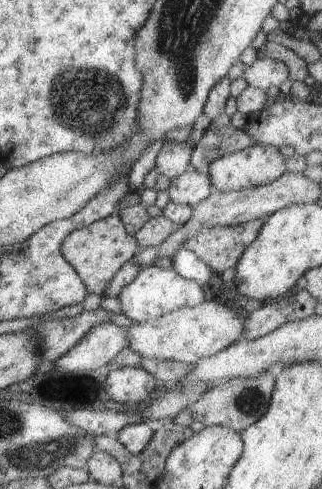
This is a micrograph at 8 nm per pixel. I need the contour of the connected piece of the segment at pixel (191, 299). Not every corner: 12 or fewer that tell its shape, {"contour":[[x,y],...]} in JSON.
{"contour":[[142,267],[117,296],[135,323],[204,302],[174,269]]}

